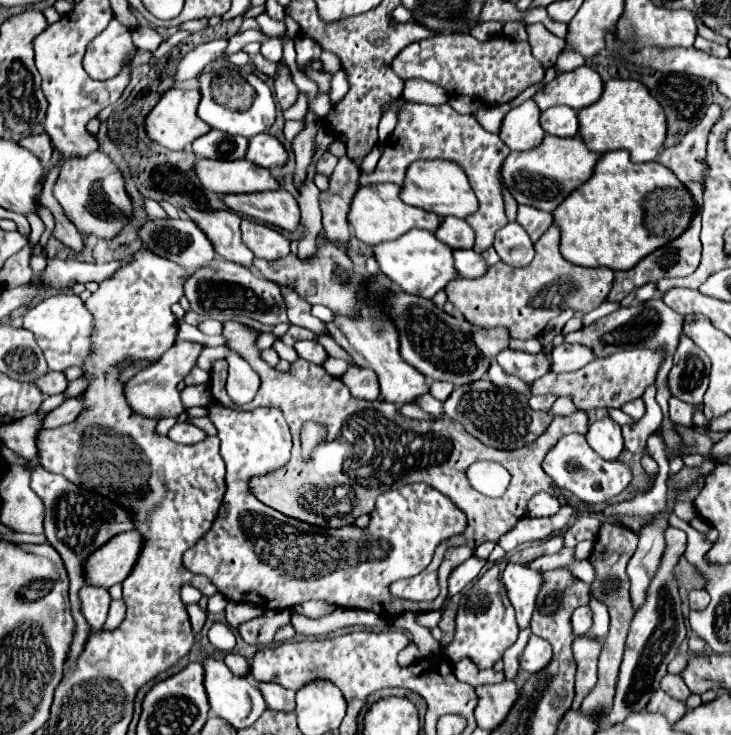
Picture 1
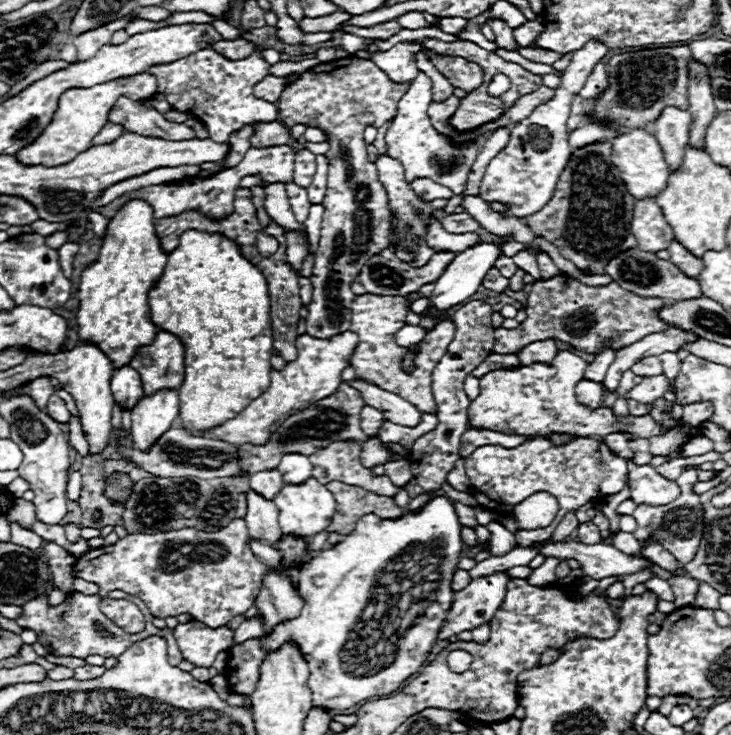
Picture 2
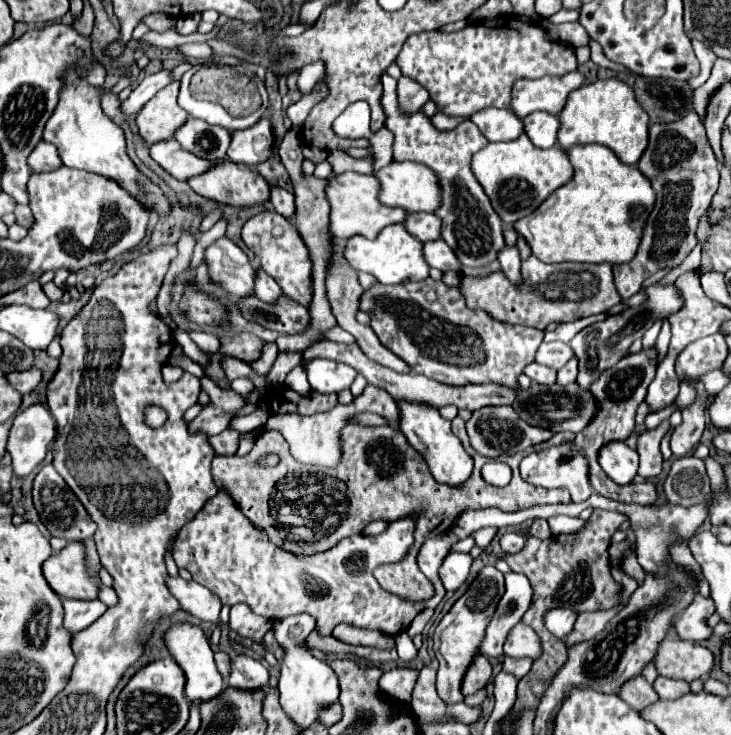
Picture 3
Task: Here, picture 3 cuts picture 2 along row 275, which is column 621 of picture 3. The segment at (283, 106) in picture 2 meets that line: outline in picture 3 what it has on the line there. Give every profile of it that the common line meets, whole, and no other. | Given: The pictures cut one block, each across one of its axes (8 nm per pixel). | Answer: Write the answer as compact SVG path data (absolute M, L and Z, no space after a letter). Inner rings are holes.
M638 306L638 308L628 308L620 314L608 316L604 322L596 322L596 324L580 330L570 340L570 346L576 352L578 362L580 362L578 364L578 384L582 388L590 388L604 370L612 368L620 358L624 358L628 354L628 348L632 346L632 342L636 338L642 338L644 330L648 330L648 328L650 328L650 312L648 312L648 308Z

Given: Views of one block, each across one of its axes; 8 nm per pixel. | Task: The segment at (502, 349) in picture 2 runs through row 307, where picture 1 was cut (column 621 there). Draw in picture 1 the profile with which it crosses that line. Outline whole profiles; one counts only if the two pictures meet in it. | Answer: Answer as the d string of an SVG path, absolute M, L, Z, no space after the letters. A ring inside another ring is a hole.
M602 524L590 562L596 568L596 582L590 586L594 596L600 598L610 612L610 632L604 640L604 648L600 654L600 662L598 662L598 684L594 686L594 690L590 692L590 696L584 698L582 702L582 710L584 712L594 712L596 708L608 708L612 704L612 696L614 696L614 688L616 688L616 680L618 680L618 670L620 670L620 660L624 656L624 642L628 636L628 628L630 622L634 618L634 604L630 600L630 580L626 574L626 564L632 558L634 550L638 544L638 536L628 530L626 526L620 524Z

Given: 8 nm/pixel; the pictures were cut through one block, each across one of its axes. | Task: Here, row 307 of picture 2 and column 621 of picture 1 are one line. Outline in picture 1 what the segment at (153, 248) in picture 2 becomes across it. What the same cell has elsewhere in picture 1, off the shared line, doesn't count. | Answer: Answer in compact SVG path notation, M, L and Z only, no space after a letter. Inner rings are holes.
M608 80L596 104L578 110L578 120L578 136L590 150L604 154L622 148L630 152L630 158L634 162L656 160L666 138L664 110L660 104L656 104L656 98L652 98L648 88L638 80Z

